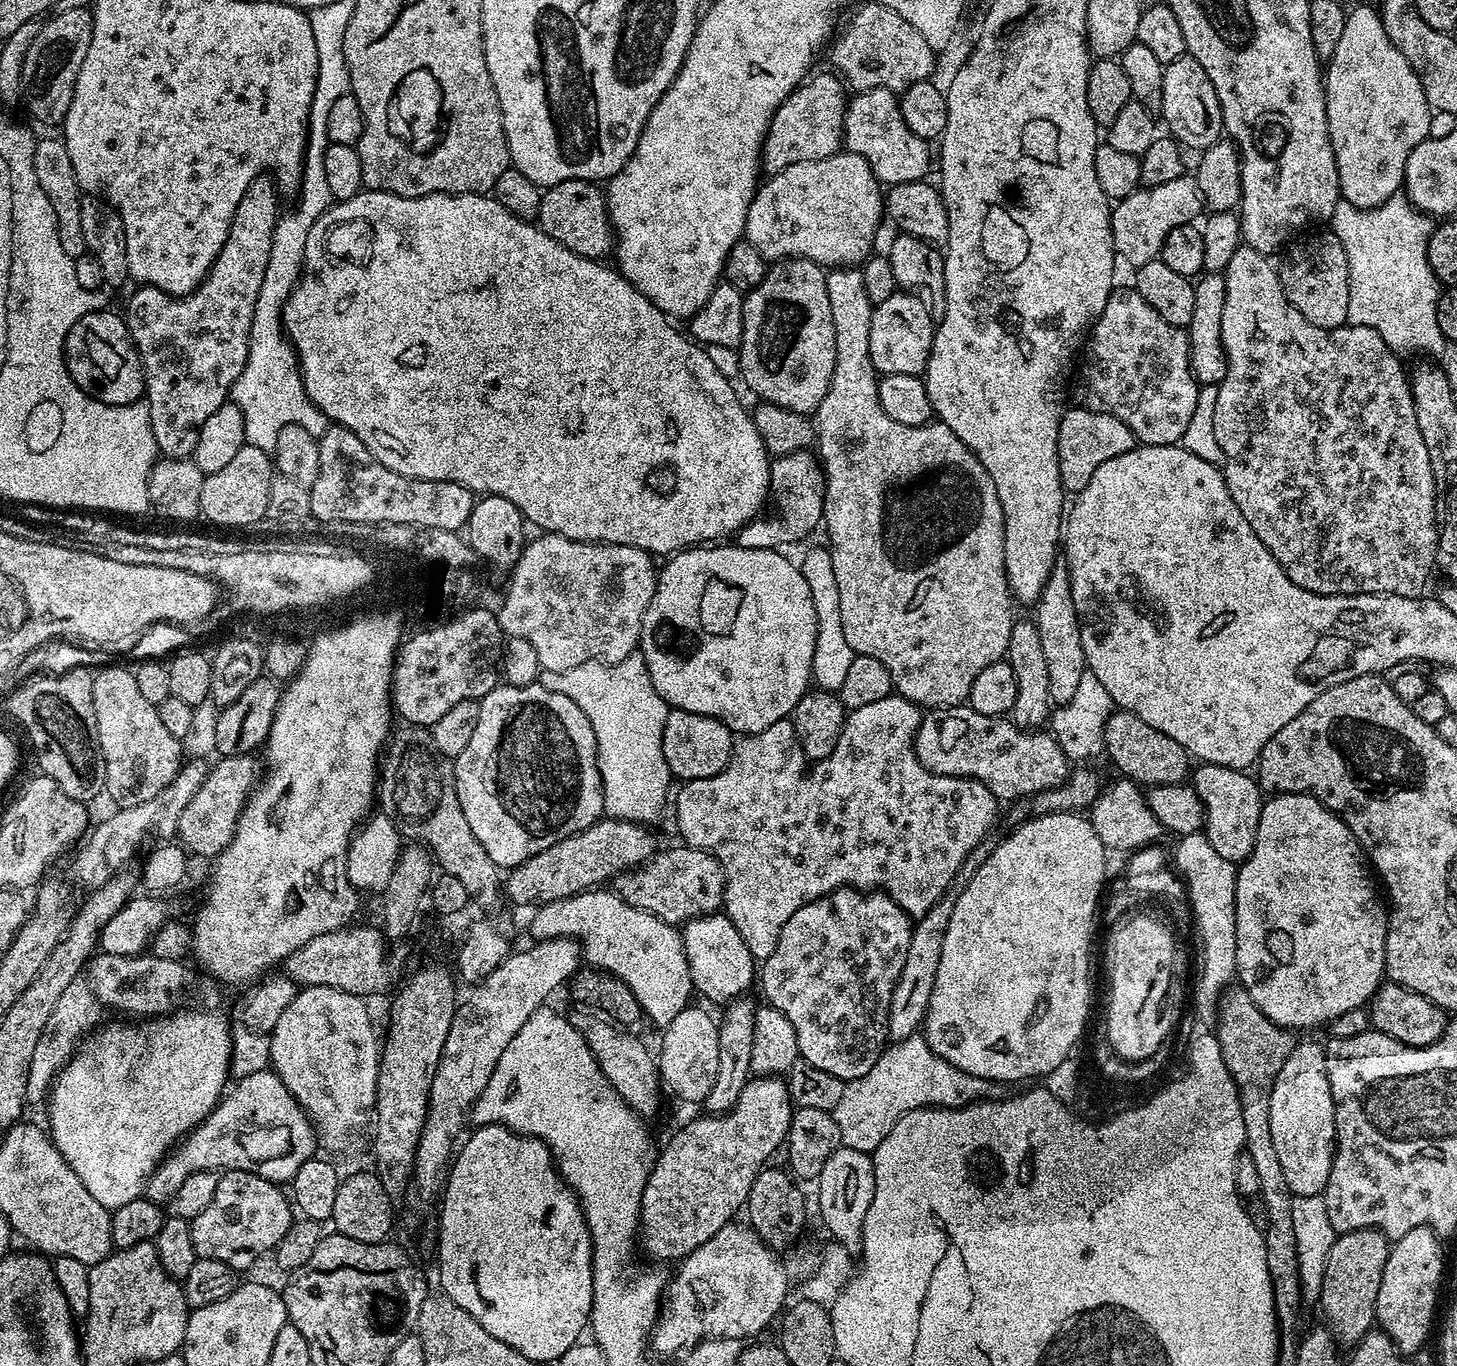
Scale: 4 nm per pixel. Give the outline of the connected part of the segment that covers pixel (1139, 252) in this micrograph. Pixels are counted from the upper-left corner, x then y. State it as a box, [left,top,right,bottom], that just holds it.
[1112,175,1202,266]

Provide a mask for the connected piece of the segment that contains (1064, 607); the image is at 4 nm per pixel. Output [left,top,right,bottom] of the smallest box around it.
[1034,562,1086,706]

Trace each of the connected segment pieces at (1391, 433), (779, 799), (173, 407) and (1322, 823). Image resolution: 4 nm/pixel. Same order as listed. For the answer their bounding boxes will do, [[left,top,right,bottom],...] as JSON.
[[1214,246,1438,597],[676,695,998,962],[122,178,277,458],[1236,792,1388,1030]]

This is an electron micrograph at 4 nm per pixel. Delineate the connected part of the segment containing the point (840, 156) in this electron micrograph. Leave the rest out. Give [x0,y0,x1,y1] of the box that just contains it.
[743,150,886,270]

